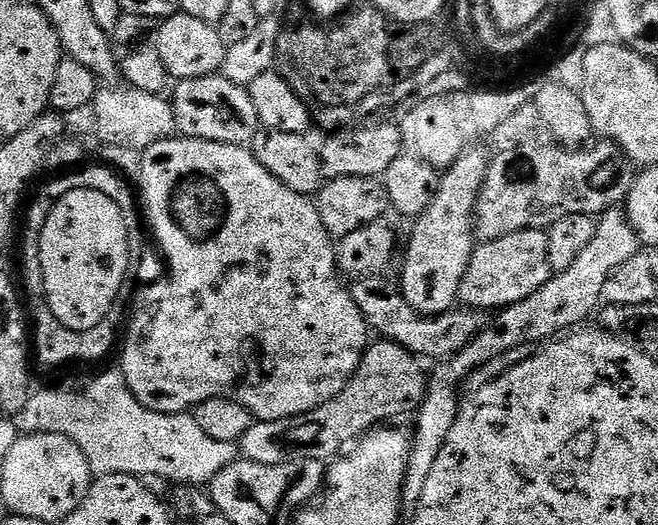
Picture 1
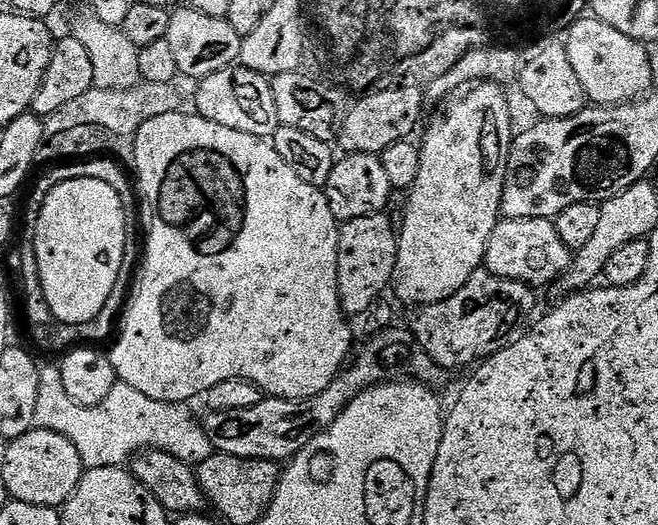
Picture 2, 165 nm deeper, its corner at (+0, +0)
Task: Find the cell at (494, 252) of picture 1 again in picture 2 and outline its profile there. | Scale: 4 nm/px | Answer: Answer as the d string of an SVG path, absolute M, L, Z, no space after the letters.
M542 218L501 219L490 234L490 242L486 246L483 267L490 274L507 280L517 280L533 289L548 284L565 275L572 267L573 249L562 242L555 223Z

